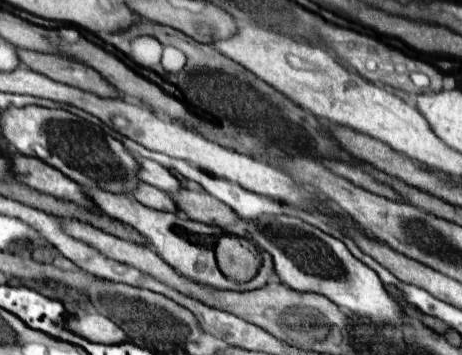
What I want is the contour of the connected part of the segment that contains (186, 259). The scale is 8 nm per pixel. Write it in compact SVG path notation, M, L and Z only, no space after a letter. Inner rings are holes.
M83 187L83 193L87 199L91 199L105 215L131 225L133 229L137 229L143 237L147 237L147 241L151 241L153 249L157 251L157 255L169 263L179 275L193 279L195 283L203 283L215 289L231 289L231 291L251 291L251 289L259 289L263 285L267 285L269 279L275 279L275 273L271 273L271 259L269 259L269 273L257 273L249 283L235 283L231 279L227 279L215 261L215 251L207 249L207 233L217 233L215 227L203 225L203 223L193 223L187 219L177 219L175 213L163 213L163 211L155 211L155 209L147 209L145 205L139 205L139 201L131 199L131 195L127 193L111 193L111 191L103 191L103 189L93 189L93 187Z

